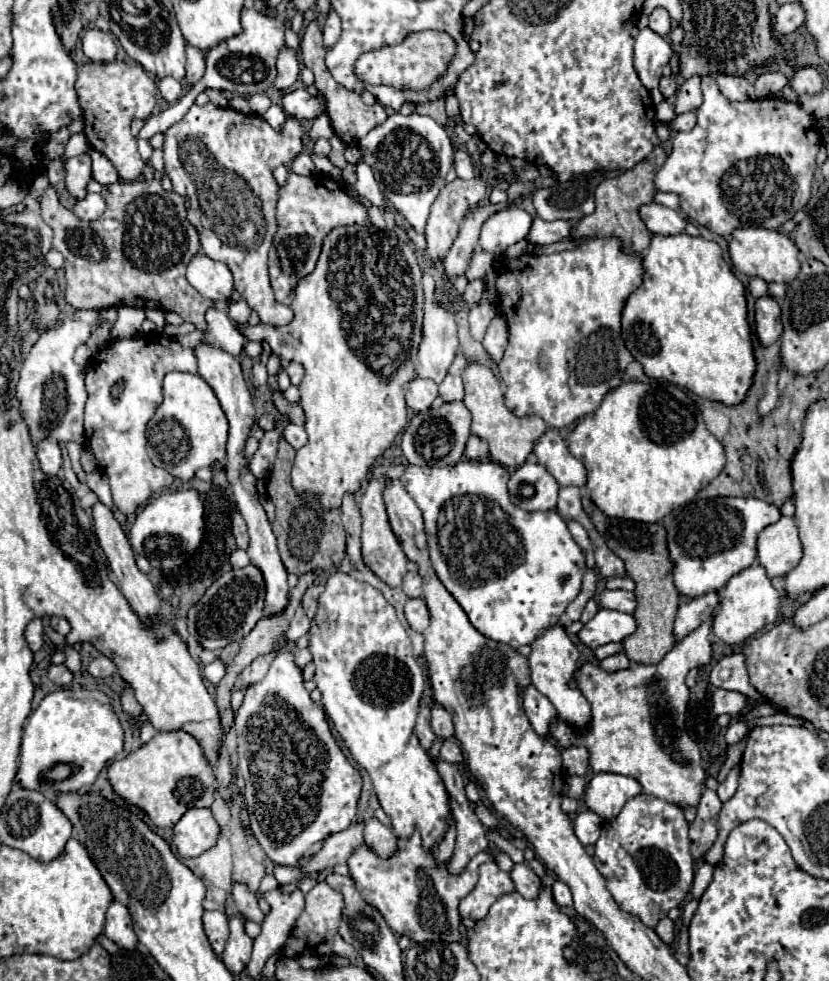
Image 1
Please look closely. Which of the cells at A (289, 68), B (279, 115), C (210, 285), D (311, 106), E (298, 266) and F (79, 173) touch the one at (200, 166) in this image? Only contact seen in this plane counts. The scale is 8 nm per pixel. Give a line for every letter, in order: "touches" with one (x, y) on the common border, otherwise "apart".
A: apart
B: touches (271, 125)
C: touches (221, 263)
D: touches (294, 117)
E: touches (275, 216)
F: apart

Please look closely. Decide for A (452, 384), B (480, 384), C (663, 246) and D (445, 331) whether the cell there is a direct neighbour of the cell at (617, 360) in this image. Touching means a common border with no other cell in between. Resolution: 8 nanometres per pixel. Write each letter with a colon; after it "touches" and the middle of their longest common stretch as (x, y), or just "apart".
A: apart
B: touches (513, 413)
C: touches (625, 304)
D: apart

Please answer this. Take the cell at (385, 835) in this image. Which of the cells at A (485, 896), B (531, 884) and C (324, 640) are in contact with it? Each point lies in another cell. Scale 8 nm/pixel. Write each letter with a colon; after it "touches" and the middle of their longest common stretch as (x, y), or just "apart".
A: apart
B: apart
C: touches (393, 832)

